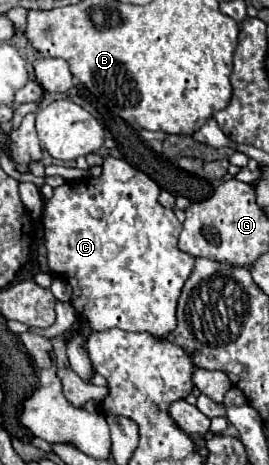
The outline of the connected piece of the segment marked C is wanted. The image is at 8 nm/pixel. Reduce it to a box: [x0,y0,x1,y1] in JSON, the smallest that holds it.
[43,157,195,337]

